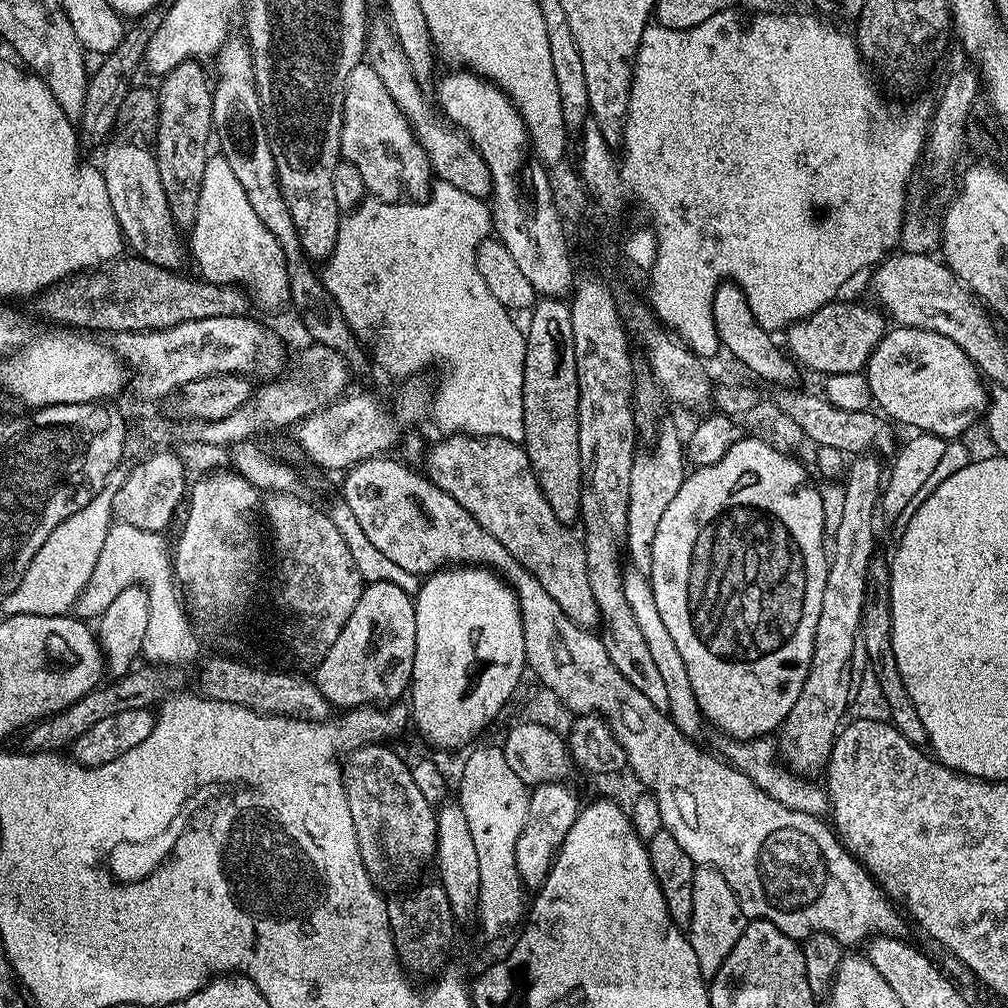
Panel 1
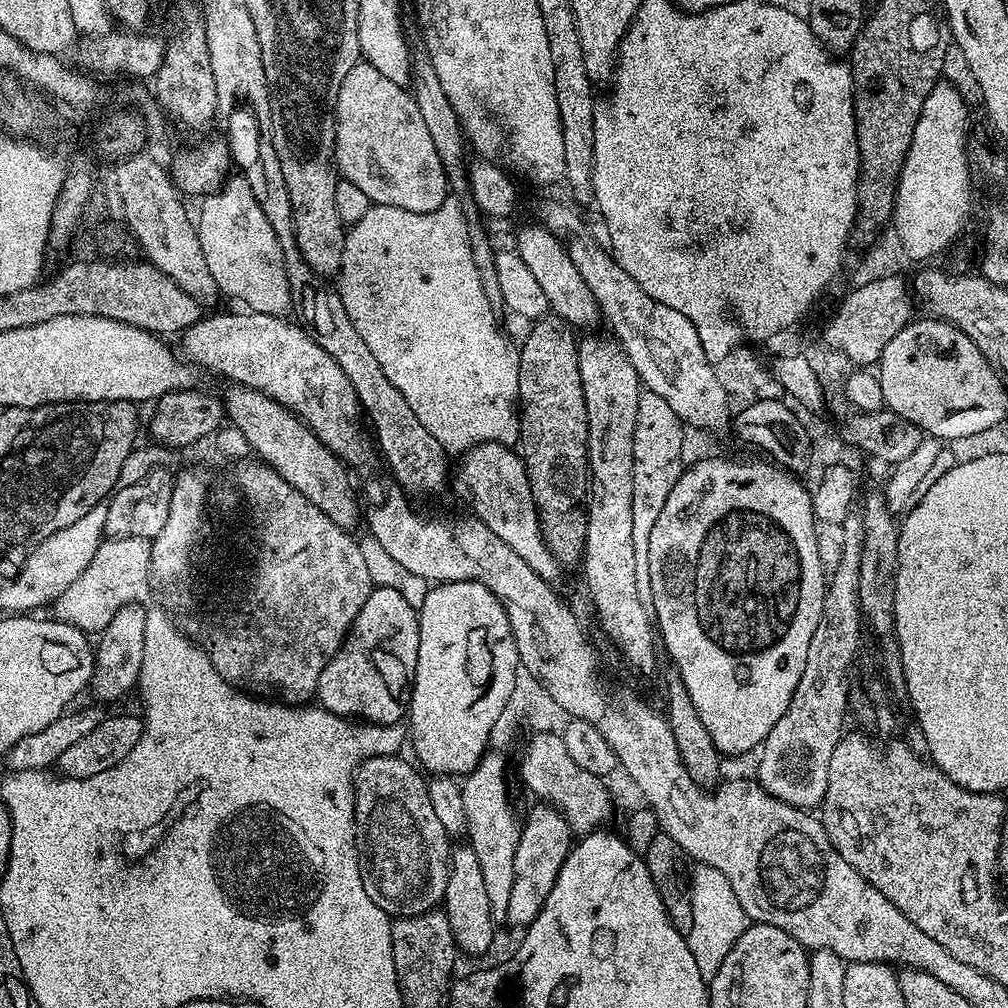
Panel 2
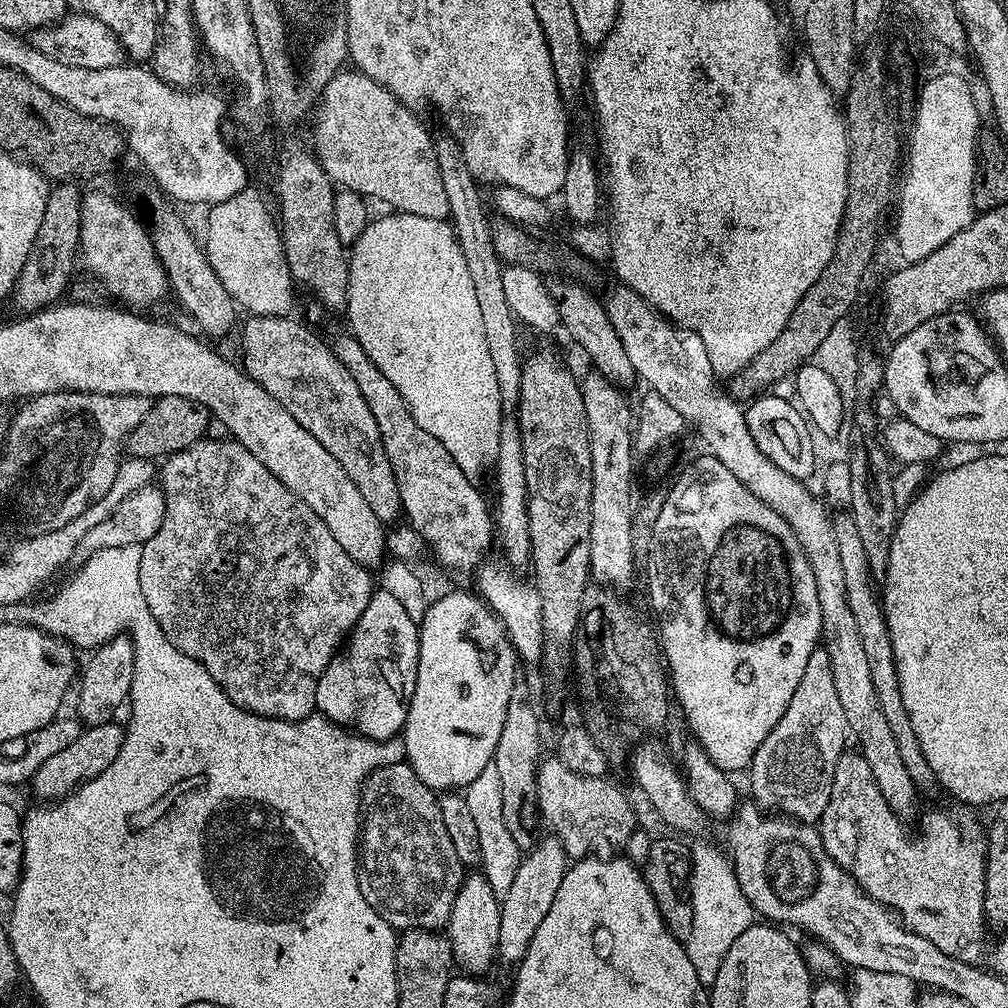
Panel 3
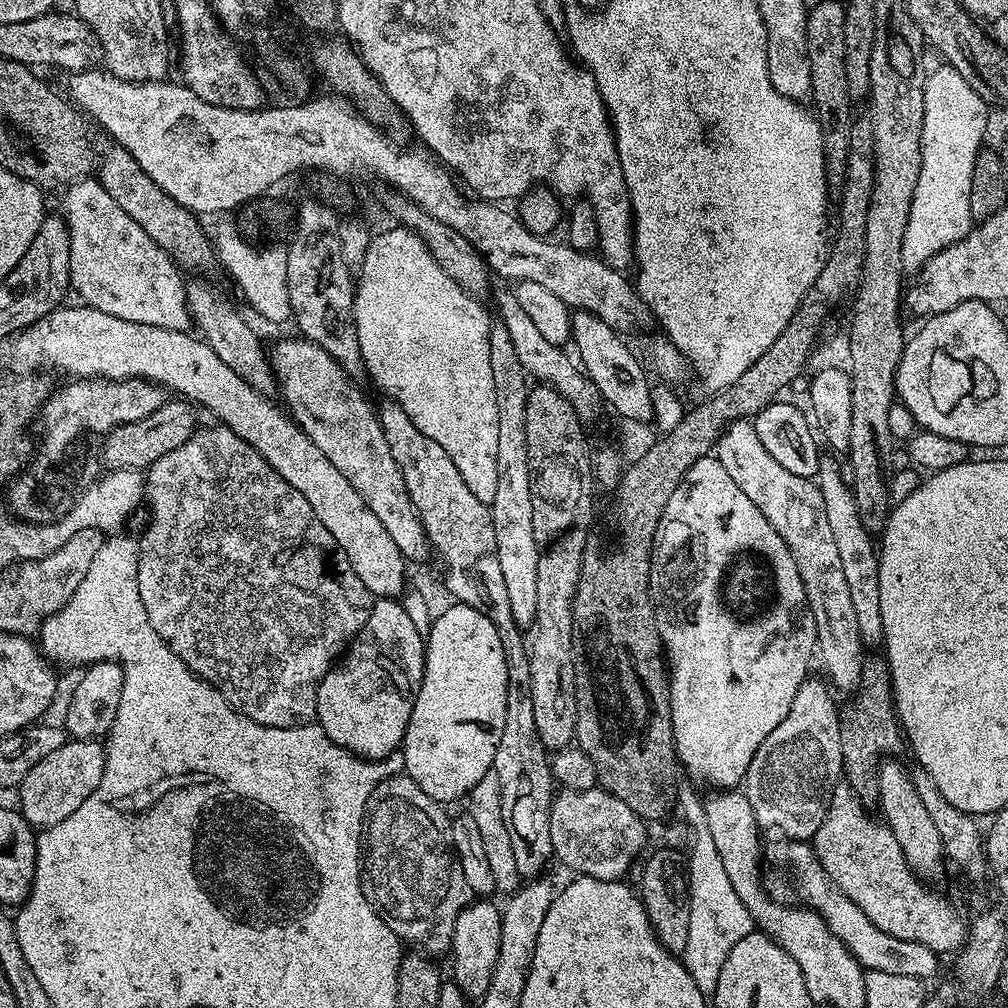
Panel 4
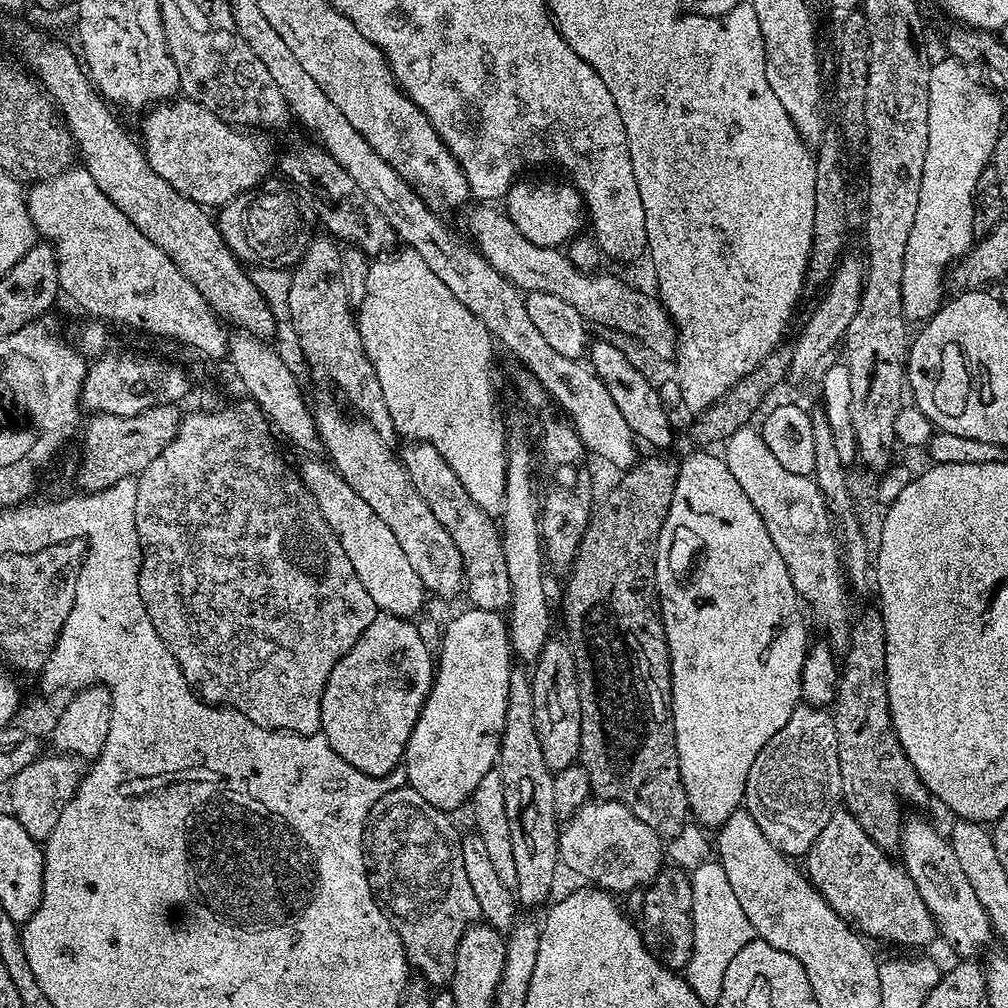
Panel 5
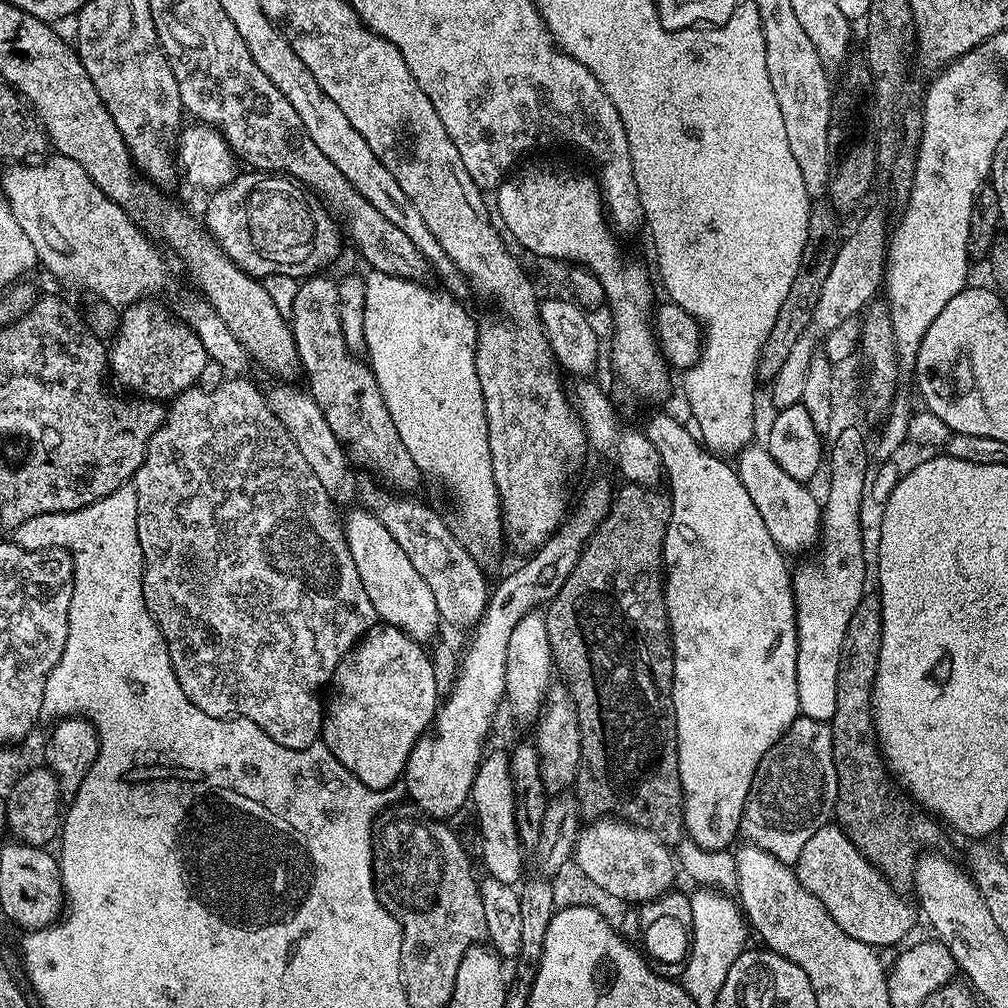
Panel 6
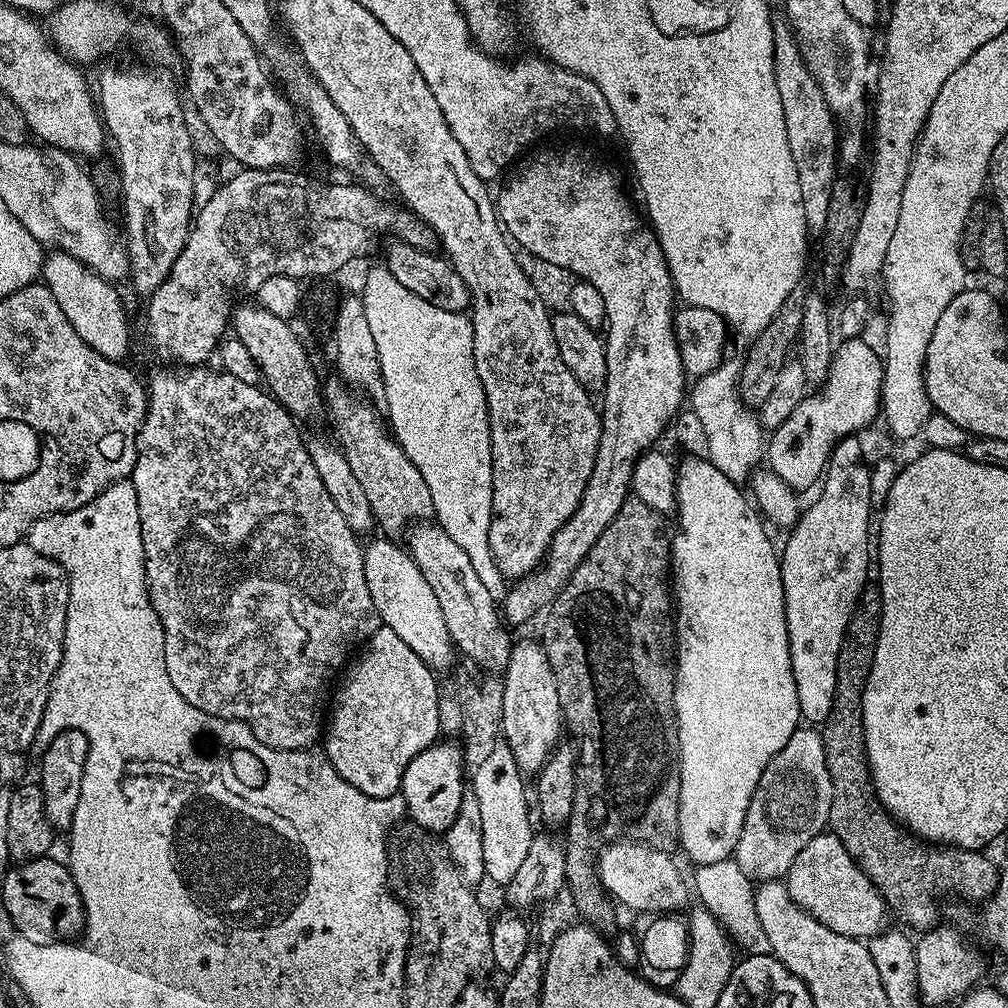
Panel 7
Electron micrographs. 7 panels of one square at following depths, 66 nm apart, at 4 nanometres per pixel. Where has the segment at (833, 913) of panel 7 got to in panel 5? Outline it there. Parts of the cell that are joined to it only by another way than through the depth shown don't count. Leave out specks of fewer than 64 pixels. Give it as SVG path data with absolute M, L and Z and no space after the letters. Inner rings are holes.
M836 810L833 811L830 822L822 826L822 834L818 834L818 838L806 853L806 875L820 891L822 898L826 898L830 907L846 923L852 925L855 931L865 937L873 936L876 940L885 940L888 944L905 944L908 948L920 948L932 939L937 939L936 923L930 910L926 910L926 902L922 902L922 894L918 894L914 882L910 882L907 872L888 856L891 855L866 835L862 826L858 826L858 822L847 810Z

